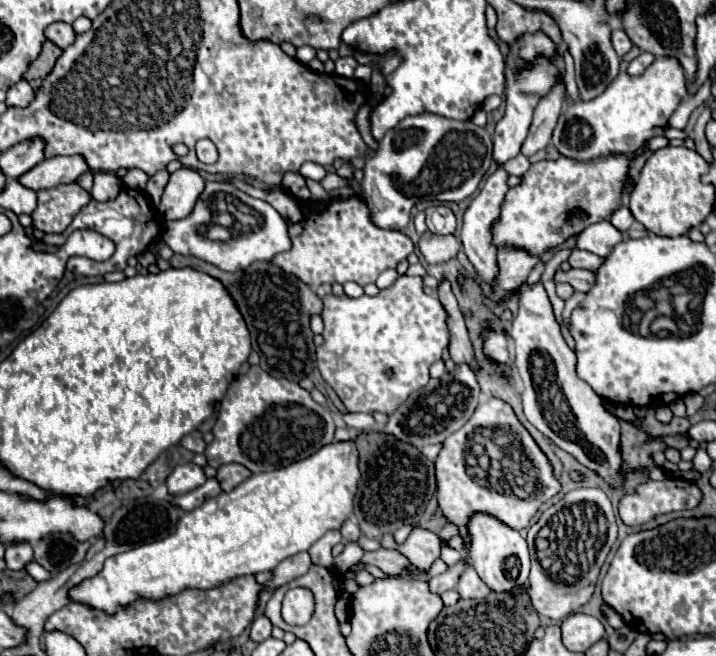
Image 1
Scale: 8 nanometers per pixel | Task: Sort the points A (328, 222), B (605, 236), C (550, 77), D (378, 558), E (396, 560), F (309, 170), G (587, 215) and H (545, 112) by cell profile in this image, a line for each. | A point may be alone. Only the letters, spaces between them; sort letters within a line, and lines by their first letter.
A
B
C
D E
F
G
H

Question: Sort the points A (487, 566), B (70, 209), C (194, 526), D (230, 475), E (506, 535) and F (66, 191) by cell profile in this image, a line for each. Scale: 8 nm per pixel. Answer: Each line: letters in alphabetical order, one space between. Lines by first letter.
A E
B F
C
D

